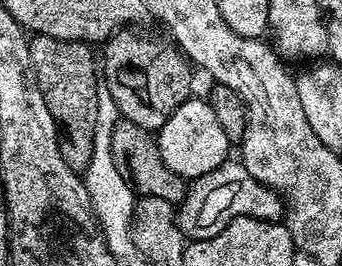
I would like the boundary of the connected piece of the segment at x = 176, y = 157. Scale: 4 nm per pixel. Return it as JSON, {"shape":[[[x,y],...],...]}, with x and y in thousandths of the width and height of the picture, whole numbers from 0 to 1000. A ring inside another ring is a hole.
{"shape":[[[561,365],[532,387],[482,455],[482,470],[459,496],[471,605],[506,635],[538,680],[588,665],[599,650],[623,650],[646,617],[667,609],[664,583],[681,553],[681,530],[658,515],[658,485],[635,459],[614,383],[602,368]]]}

